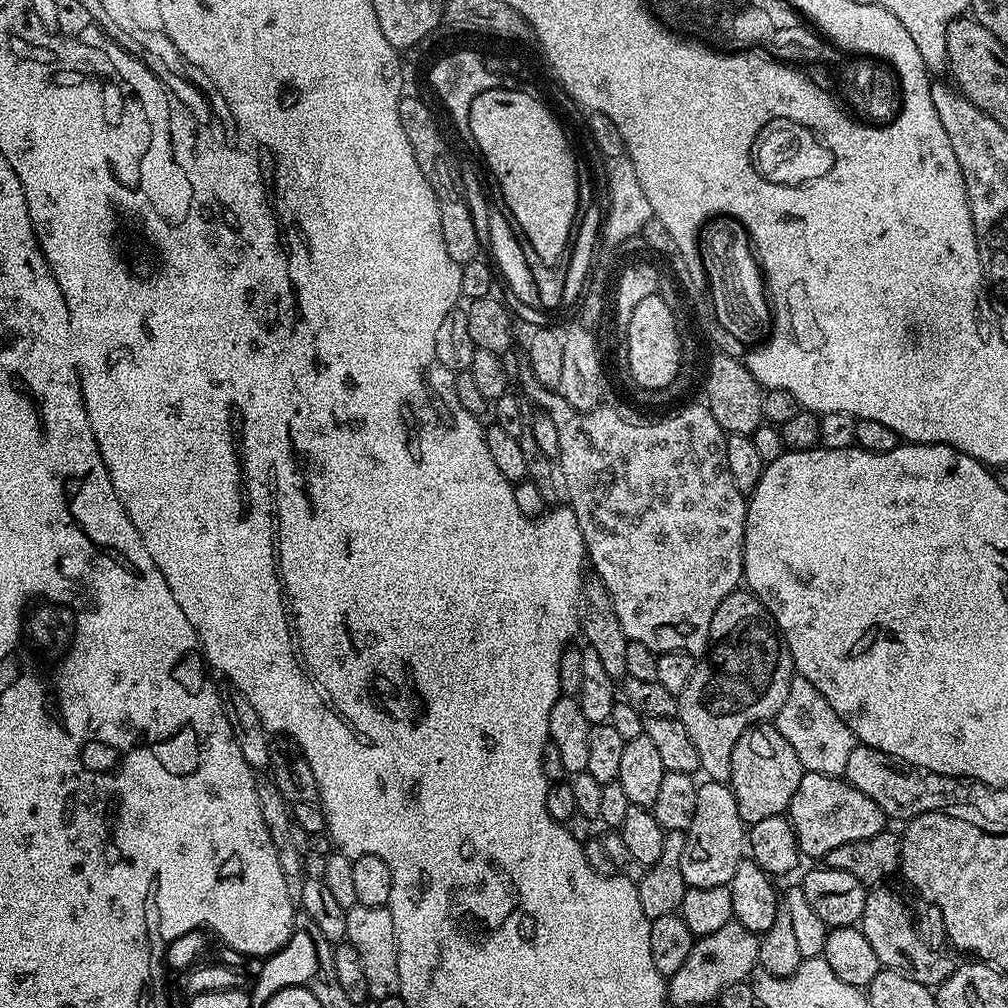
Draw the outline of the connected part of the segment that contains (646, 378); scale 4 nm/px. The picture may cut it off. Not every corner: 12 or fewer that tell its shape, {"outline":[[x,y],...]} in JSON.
{"outline":[[660,295],[630,317],[629,373],[665,390],[681,375],[675,314]]}

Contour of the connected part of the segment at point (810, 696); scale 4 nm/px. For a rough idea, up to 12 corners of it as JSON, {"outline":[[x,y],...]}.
{"outline":[[793,675],[774,727],[805,772],[843,777],[855,734]]}

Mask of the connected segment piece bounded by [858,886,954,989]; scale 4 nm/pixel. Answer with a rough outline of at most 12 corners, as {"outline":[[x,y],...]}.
{"outline":[[888,886],[858,925],[881,968],[935,989],[954,964],[920,937]]}

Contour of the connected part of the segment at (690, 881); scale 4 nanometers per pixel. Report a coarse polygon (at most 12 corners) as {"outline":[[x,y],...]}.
{"outline":[[727,783],[696,789],[680,859],[690,888],[728,886],[746,825]]}

